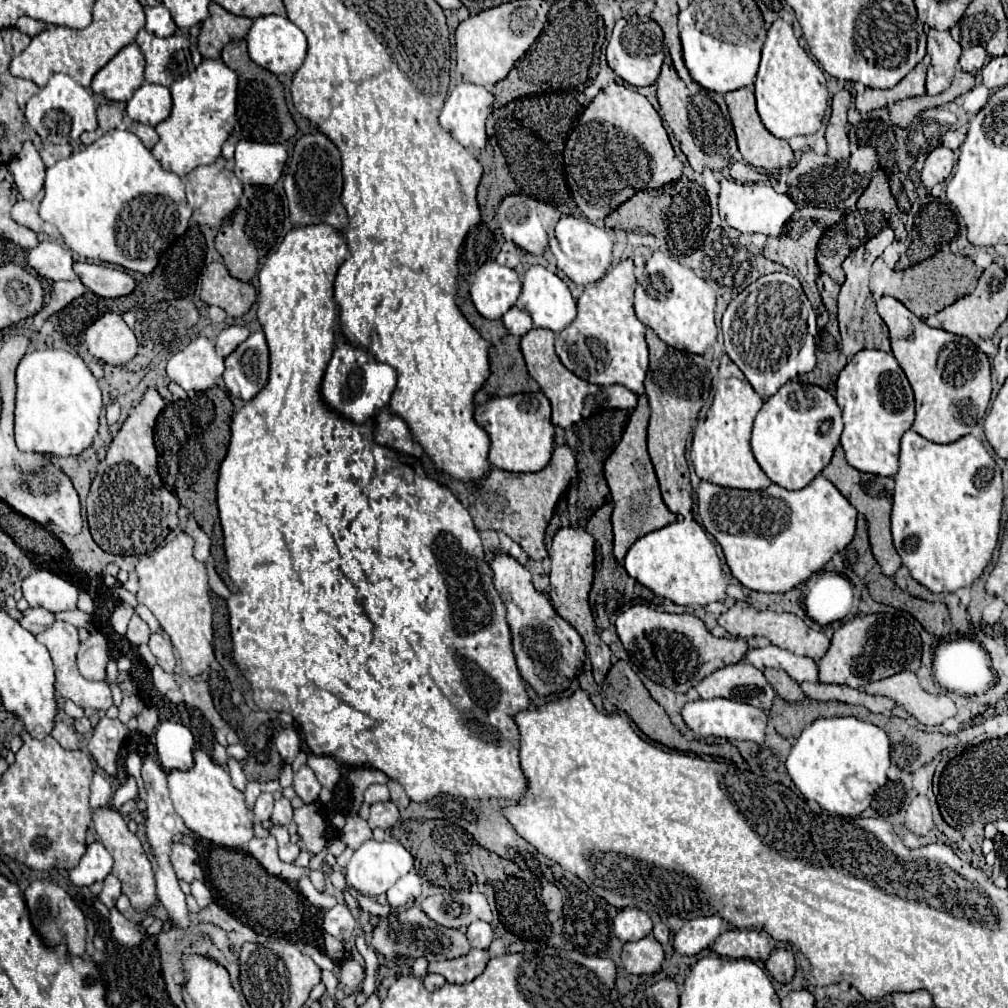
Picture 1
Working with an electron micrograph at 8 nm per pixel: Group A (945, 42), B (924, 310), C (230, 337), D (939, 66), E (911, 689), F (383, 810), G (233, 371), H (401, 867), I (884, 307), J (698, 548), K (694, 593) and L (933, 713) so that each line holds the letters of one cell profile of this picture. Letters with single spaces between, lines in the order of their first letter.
A D
B
C
E L
F
G
H
I
J K

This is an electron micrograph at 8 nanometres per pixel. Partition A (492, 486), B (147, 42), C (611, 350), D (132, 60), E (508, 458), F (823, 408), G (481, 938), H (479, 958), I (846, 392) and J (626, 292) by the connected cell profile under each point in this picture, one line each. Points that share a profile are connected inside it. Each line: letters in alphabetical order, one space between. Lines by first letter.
A
B
C J
D
E
F
G
H
I

